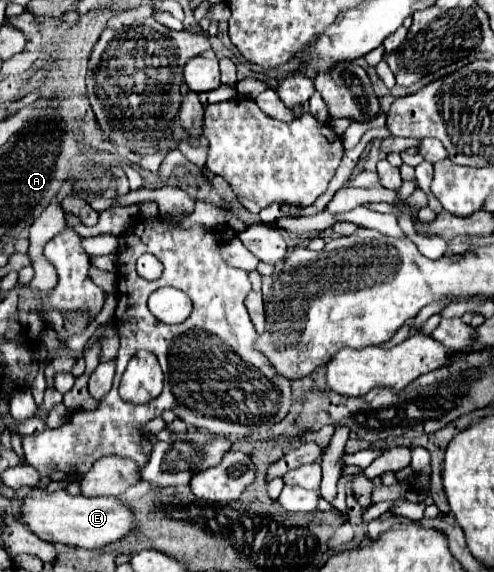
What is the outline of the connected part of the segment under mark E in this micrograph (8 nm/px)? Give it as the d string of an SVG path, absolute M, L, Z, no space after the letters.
M33 488L19 506L17 522L29 528L33 534L47 542L61 542L65 546L79 546L79 548L103 548L111 542L117 542L121 536L129 534L135 526L133 512L123 506L113 496L103 498L89 498L89 496L71 496L67 490L47 492L45 488Z

